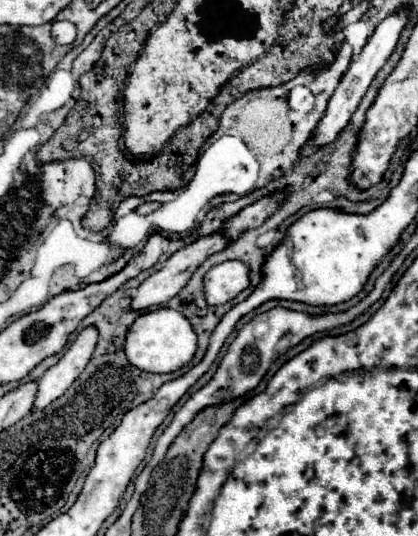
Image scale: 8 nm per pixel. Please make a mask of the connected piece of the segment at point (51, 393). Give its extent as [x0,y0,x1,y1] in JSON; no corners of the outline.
[32,327,98,411]

